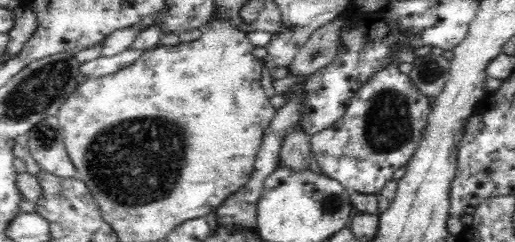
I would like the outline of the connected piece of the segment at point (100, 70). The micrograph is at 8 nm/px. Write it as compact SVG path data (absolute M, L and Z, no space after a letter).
M127 48L115 56L100 55L94 60L85 62L81 68L81 75L88 78L103 78L103 76L111 76L115 71L121 70L123 67L129 66L139 58L143 50Z

